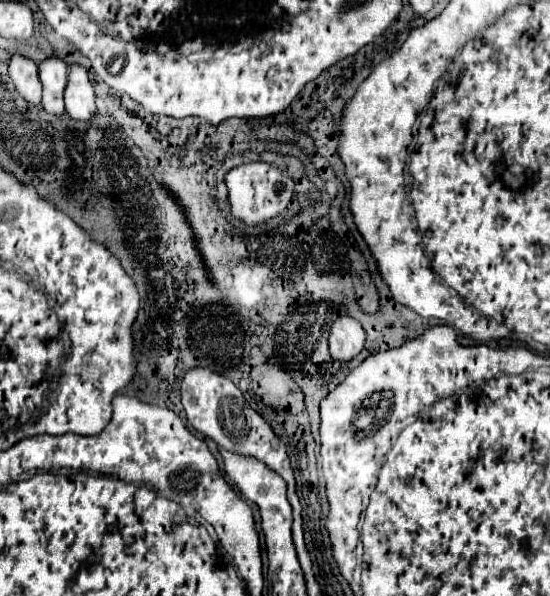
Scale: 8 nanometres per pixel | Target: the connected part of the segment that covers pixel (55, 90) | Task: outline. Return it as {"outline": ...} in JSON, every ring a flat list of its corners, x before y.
{"outline":[[58,58,44,60,40,64,40,82,44,86,42,108,48,114,62,116,64,114,64,90,66,90,66,82,68,82,66,64]]}

